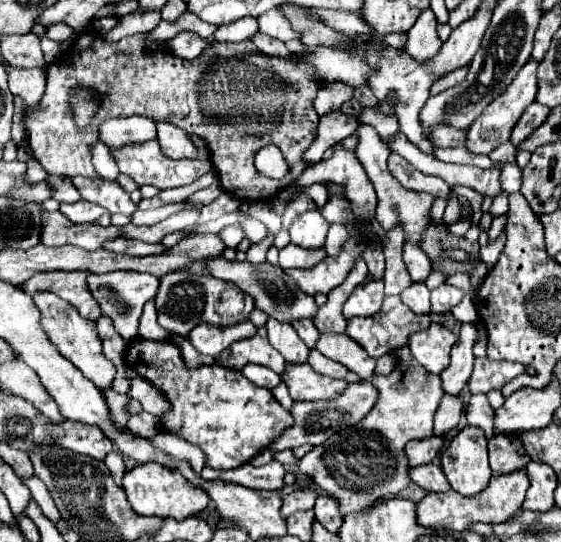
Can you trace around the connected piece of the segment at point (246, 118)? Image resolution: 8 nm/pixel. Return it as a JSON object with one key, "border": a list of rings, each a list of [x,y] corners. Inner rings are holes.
{"border":[[[80,31],[66,55],[62,55],[62,61],[54,61],[46,71],[46,93],[42,101],[38,103],[36,109],[28,111],[24,117],[24,127],[28,133],[28,145],[32,149],[34,159],[46,169],[48,175],[60,175],[60,177],[74,177],[74,175],[88,175],[88,177],[98,177],[92,167],[92,145],[98,143],[98,123],[104,119],[104,111],[108,117],[128,117],[128,115],[142,115],[150,117],[156,123],[170,123],[186,133],[198,133],[208,141],[210,149],[210,159],[214,167],[218,169],[220,185],[232,193],[238,199],[248,199],[248,201],[266,201],[276,197],[282,189],[290,187],[296,183],[296,179],[304,173],[310,163],[304,159],[306,149],[314,141],[314,131],[318,129],[318,113],[314,109],[314,99],[320,89],[320,81],[316,79],[316,69],[308,65],[302,59],[284,59],[284,57],[272,57],[260,51],[252,51],[252,41],[242,41],[242,43],[220,43],[212,41],[210,47],[204,49],[204,53],[194,59],[186,61],[178,55],[174,55],[168,49],[156,49],[156,51],[146,51],[148,45],[148,35],[138,33],[132,37],[120,39],[120,43],[106,41],[98,31]],[[286,87],[292,87],[296,91],[296,115],[292,115],[286,109]],[[74,89],[92,89],[96,91],[104,103],[110,99],[110,107],[100,103],[100,109],[92,117],[90,125],[86,127],[76,127],[74,111],[70,105],[70,97]],[[264,145],[276,145],[282,149],[286,161],[290,163],[292,171],[280,179],[268,179],[260,175],[254,167],[254,155],[258,149]]]}

